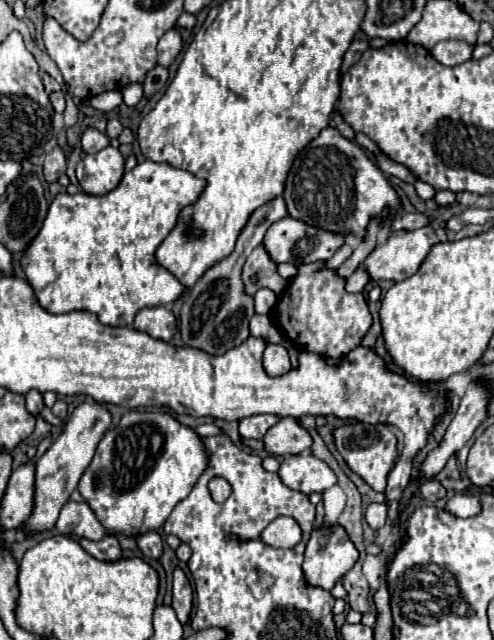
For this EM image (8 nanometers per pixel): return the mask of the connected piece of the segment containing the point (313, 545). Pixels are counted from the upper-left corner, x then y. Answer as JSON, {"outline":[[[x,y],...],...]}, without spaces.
{"outline":[[[340,526],[314,528],[302,564],[304,580],[308,586],[332,590],[356,560],[358,550]]]}

